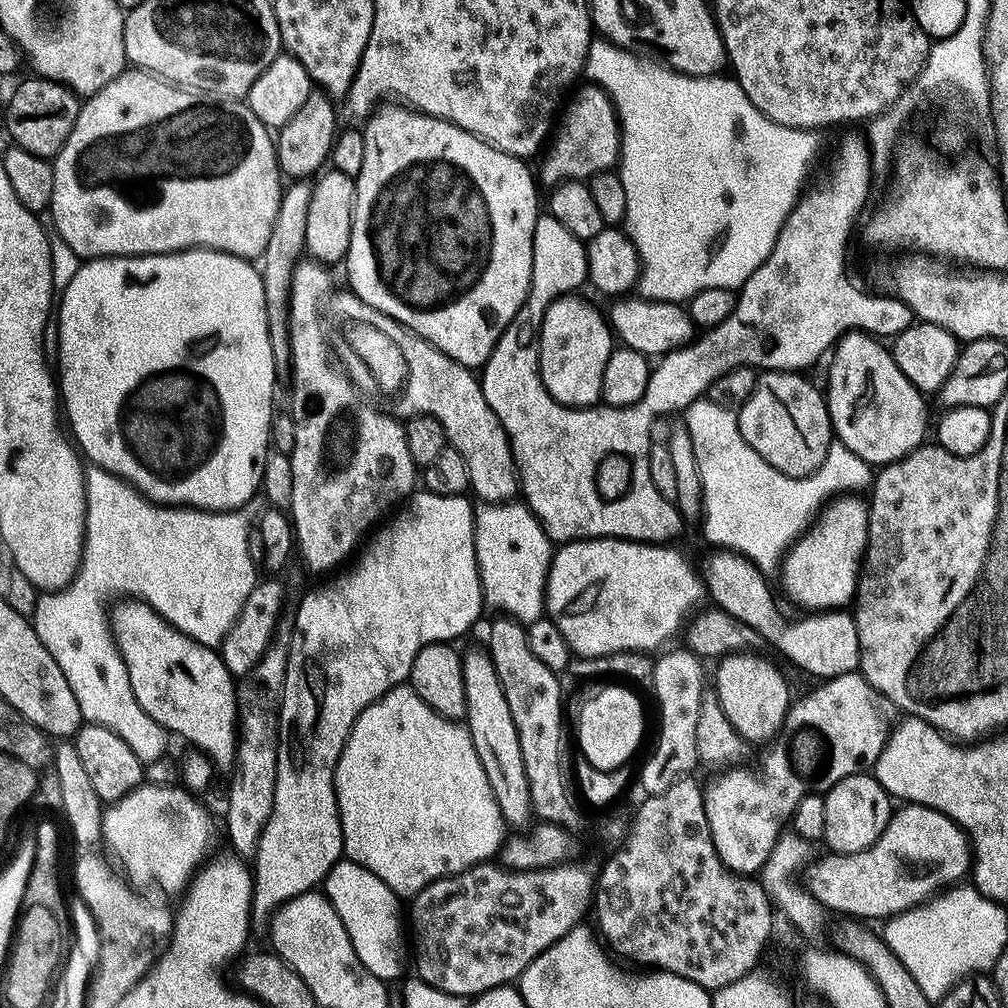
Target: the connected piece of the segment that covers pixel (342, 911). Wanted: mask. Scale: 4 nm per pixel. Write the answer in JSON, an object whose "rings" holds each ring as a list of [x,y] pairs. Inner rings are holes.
{"rings":[[[341,858],[331,868],[324,879],[322,891],[334,910],[338,910],[338,918],[342,918],[346,934],[350,934],[354,954],[358,954],[362,966],[366,966],[370,974],[382,981],[399,981],[405,975],[404,944],[406,948],[406,920],[400,917],[401,897],[390,890],[390,886],[386,886],[378,874],[370,874],[366,866],[358,866],[347,858]]]}

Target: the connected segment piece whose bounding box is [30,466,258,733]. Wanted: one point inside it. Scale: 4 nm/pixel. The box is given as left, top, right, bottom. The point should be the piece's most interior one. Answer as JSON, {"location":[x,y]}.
{"location":[193,568]}

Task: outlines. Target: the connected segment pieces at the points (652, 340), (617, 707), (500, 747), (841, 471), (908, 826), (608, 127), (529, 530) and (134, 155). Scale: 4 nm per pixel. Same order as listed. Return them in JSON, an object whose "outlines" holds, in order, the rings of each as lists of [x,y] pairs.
{"outlines":[[[[632,298],[617,299],[613,303],[616,305],[606,312],[606,319],[615,339],[623,347],[638,350],[649,358],[659,358],[692,343],[697,335],[696,323],[690,318],[687,307],[683,303],[674,300],[628,299]]],[[[628,688],[602,689],[581,706],[576,736],[580,739],[579,755],[600,772],[625,767],[644,736],[644,708],[639,698]]],[[[480,646],[463,653],[462,678],[466,684],[464,720],[468,736],[474,742],[474,750],[478,754],[478,762],[482,762],[482,770],[486,770],[490,790],[498,802],[500,813],[504,815],[505,825],[512,827],[513,824],[516,827],[513,829],[523,829],[523,824],[534,816],[532,804],[528,800],[526,766],[522,766],[518,730],[514,730],[514,718],[510,718],[510,706],[506,702],[502,682],[498,682],[498,670],[494,670],[494,662],[487,647]]],[[[707,398],[694,401],[682,412],[682,423],[689,430],[694,458],[701,474],[704,532],[712,546],[719,546],[730,552],[741,552],[747,560],[753,560],[761,572],[771,574],[781,567],[784,553],[808,531],[820,509],[841,494],[863,493],[863,488],[865,491],[874,479],[874,468],[858,458],[854,450],[846,450],[844,444],[833,442],[818,471],[811,472],[809,476],[787,476],[774,470],[774,466],[770,466],[770,462],[766,462],[762,454],[758,454],[758,450],[751,448],[746,438],[742,438],[742,430],[736,417],[737,413],[733,409],[718,406]]],[[[905,803],[897,807],[884,833],[866,850],[854,854],[827,854],[813,859],[802,873],[802,883],[808,893],[829,913],[841,912],[844,918],[855,918],[860,922],[883,921],[911,908],[917,908],[925,900],[931,900],[937,892],[959,885],[969,875],[972,867],[972,845],[968,836],[946,814],[921,804]]],[[[584,82],[571,93],[559,117],[558,131],[551,137],[543,156],[540,172],[538,168],[538,180],[541,185],[547,186],[563,184],[565,180],[587,181],[598,172],[611,172],[617,167],[620,158],[620,119],[616,117],[616,107],[606,90],[594,83]]],[[[523,502],[481,503],[476,513],[476,559],[486,564],[486,596],[492,600],[516,600],[516,612],[521,624],[527,626],[545,615],[544,587],[548,581],[548,567],[552,564],[553,541],[548,539],[539,518]]],[[[135,66],[121,72],[105,88],[93,92],[83,101],[78,122],[74,124],[66,146],[62,146],[60,153],[54,157],[52,169],[54,194],[50,211],[54,218],[54,226],[58,226],[58,234],[66,238],[66,246],[70,246],[70,250],[74,250],[74,254],[81,258],[150,256],[162,252],[183,252],[189,248],[211,248],[218,252],[229,252],[231,256],[260,258],[270,242],[270,230],[274,230],[274,222],[280,209],[282,173],[280,164],[276,161],[276,142],[273,133],[259,120],[247,103],[239,100],[213,102],[203,95],[187,92],[185,88],[178,88],[161,76]]]]}

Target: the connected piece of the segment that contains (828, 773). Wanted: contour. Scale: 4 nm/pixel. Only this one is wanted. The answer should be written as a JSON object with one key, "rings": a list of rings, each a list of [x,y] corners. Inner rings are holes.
{"rings":[[[859,671],[817,683],[813,692],[805,694],[801,700],[793,699],[779,732],[772,737],[760,756],[760,772],[749,766],[733,766],[720,771],[703,785],[704,813],[710,826],[712,841],[720,861],[730,871],[737,874],[756,874],[763,868],[770,850],[774,850],[786,821],[792,811],[802,802],[802,798],[813,794],[827,793],[842,778],[855,776],[871,769],[888,741],[890,729],[897,723],[898,709],[884,697]]]}

